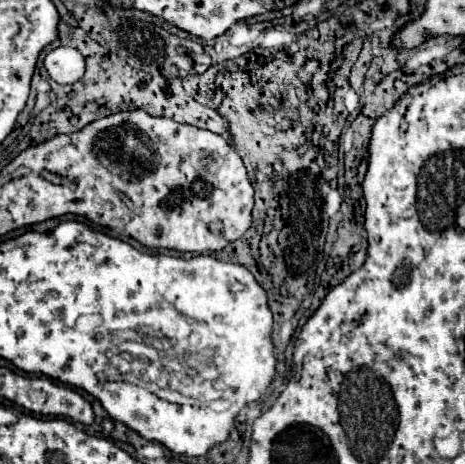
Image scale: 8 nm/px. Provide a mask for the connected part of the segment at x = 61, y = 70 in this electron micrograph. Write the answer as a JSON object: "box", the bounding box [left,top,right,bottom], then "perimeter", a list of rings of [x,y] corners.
{"box":[44,48,86,84],"perimeter":[[[56,48],[46,54],[44,68],[48,70],[50,78],[58,84],[74,84],[86,72],[84,56],[76,48]]]}

